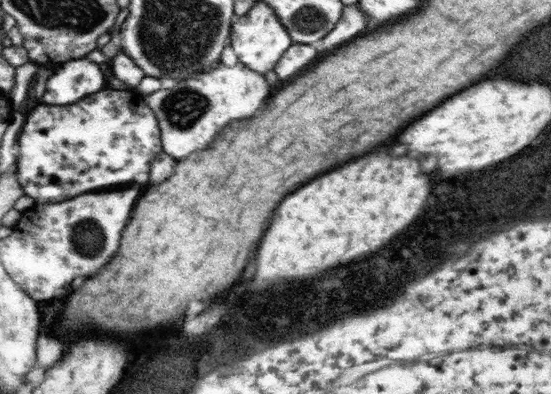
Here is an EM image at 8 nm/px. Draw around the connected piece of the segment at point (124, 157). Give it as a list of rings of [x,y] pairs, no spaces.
[[[124,86],[120,87],[122,90],[102,90],[102,94],[94,94],[90,98],[84,98],[82,102],[74,104],[74,106],[50,106],[39,104],[33,109],[29,110],[29,117],[27,123],[23,128],[19,140],[19,159],[17,162],[18,178],[22,180],[22,186],[26,190],[26,195],[34,198],[35,204],[56,204],[57,202],[64,202],[68,198],[86,194],[86,192],[100,192],[100,190],[114,190],[114,188],[124,188],[129,185],[136,184],[136,176],[140,172],[150,172],[152,162],[156,160],[156,156],[163,152],[162,141],[160,140],[160,127],[158,127],[158,119],[154,115],[154,111],[149,107],[146,97],[141,95],[137,90],[128,92]]]

